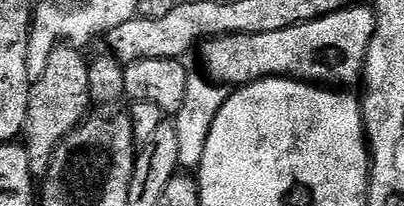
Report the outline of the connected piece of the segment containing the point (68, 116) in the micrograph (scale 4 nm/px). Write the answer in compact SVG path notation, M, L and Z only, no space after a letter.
M59 43L48 54L48 64L44 70L31 83L30 97L28 98L28 114L26 115L26 125L22 127L22 136L24 137L24 147L28 158L30 159L30 175L34 178L45 176L50 159L54 153L54 148L70 131L82 123L87 114L91 111L90 87L88 86L88 70L90 65L87 57L82 57L83 53L79 49L71 46L69 43Z

